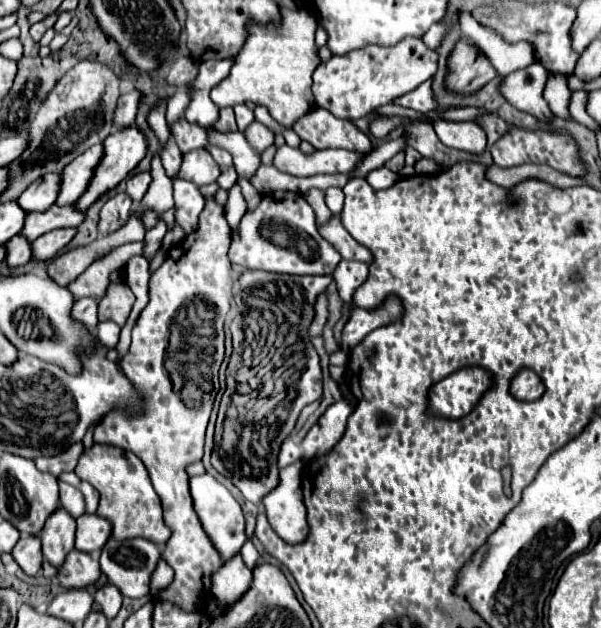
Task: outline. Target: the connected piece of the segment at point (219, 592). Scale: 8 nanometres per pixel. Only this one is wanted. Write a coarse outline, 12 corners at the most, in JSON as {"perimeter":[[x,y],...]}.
{"perimeter":[[233,556],[213,574],[213,596],[231,606],[253,572]]}

